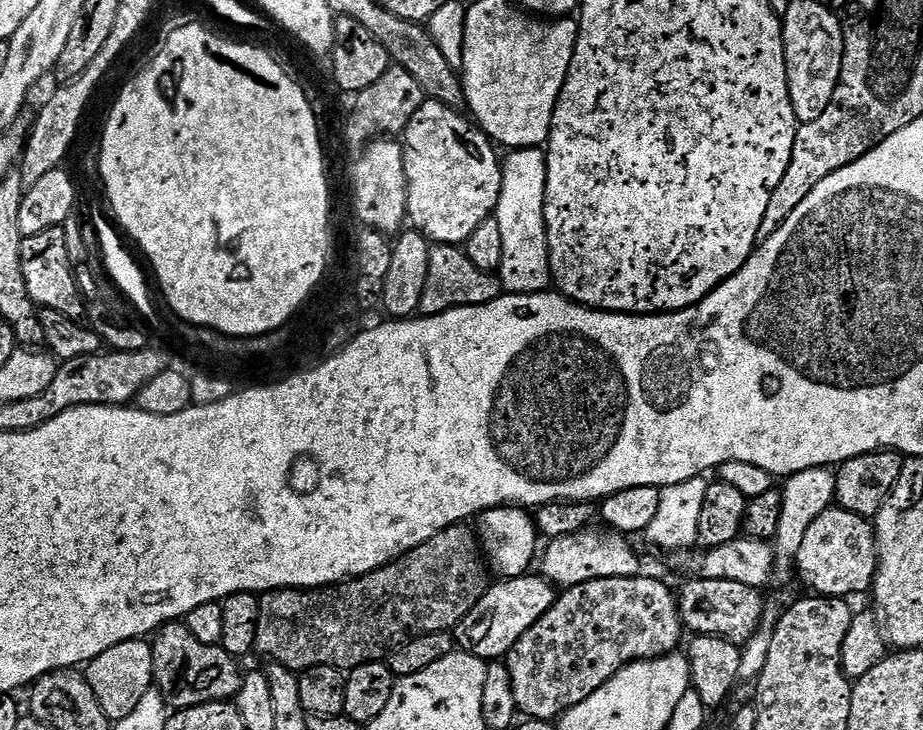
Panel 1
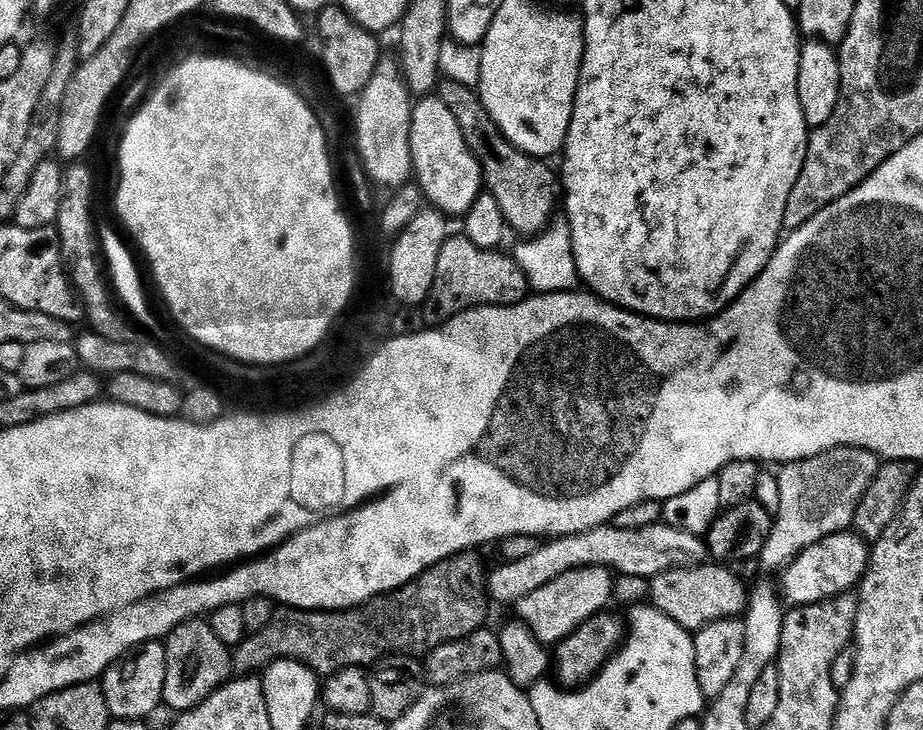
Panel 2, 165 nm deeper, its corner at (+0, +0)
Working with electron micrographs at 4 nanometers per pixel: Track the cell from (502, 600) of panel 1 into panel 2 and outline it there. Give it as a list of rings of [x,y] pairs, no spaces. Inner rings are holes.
[[[579,568],[546,582],[514,604],[519,623],[525,624],[545,646],[555,646],[578,630],[587,620],[601,615],[614,600],[614,576],[607,568]]]

